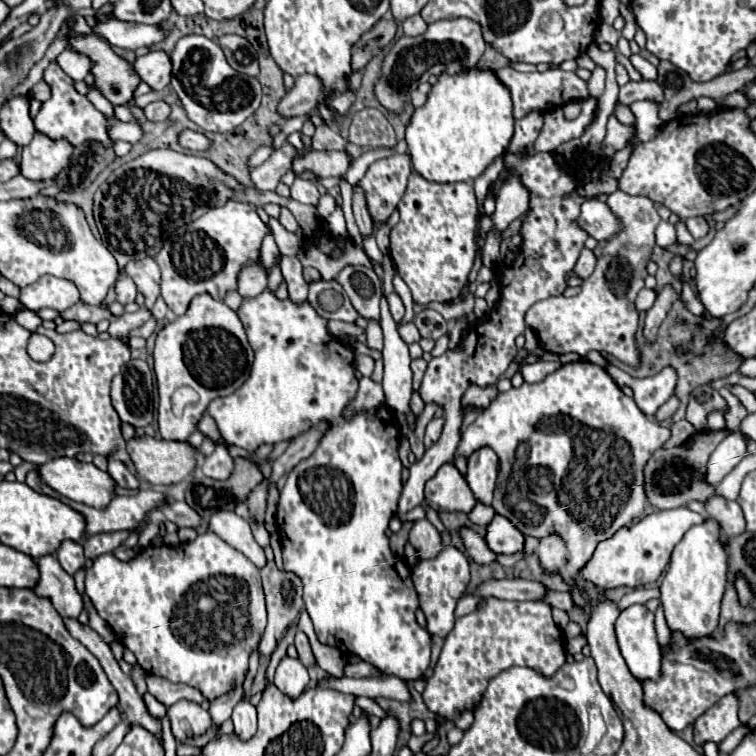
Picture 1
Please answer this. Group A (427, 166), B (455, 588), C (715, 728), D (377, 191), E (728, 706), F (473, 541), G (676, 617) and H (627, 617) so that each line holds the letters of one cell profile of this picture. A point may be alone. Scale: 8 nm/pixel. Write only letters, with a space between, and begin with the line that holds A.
A
B
C E
D
F
G
H

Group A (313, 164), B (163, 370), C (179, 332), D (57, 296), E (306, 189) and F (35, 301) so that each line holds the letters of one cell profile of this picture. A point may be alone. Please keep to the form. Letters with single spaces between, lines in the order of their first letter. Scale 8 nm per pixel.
A
B C
D F
E

